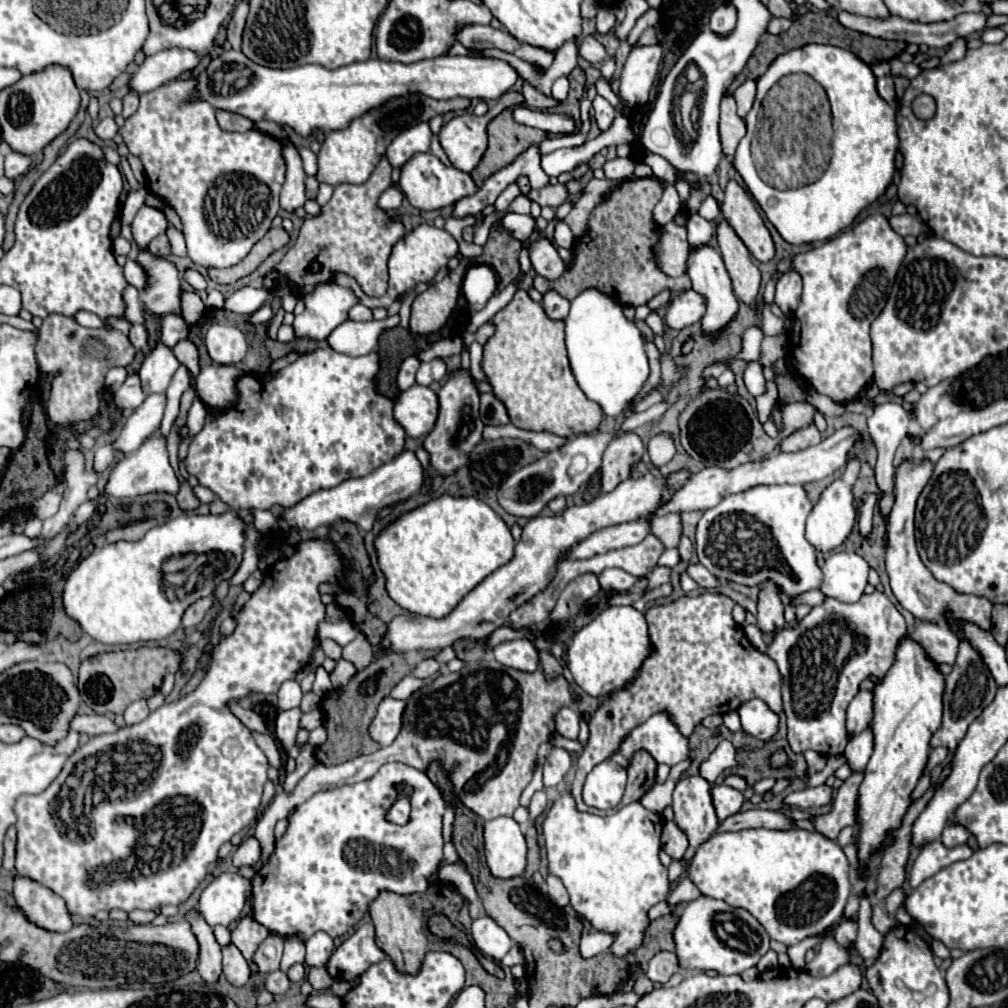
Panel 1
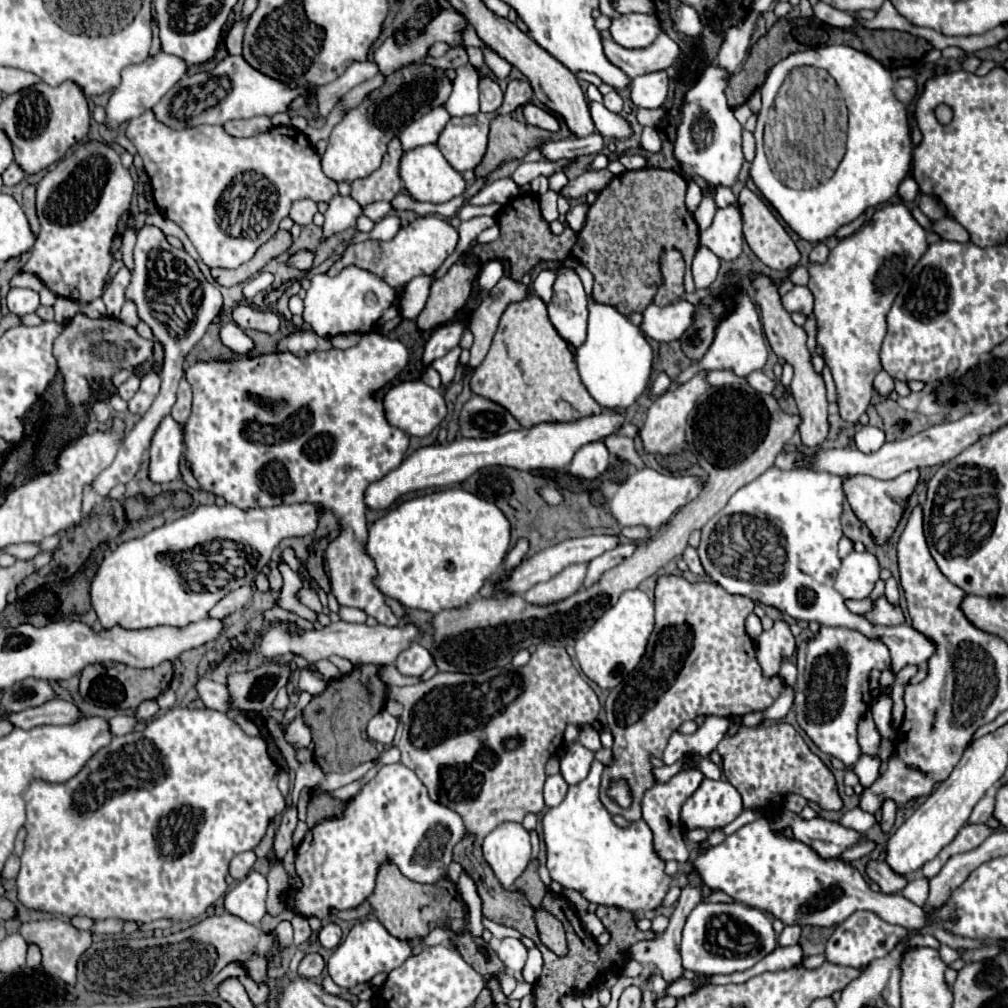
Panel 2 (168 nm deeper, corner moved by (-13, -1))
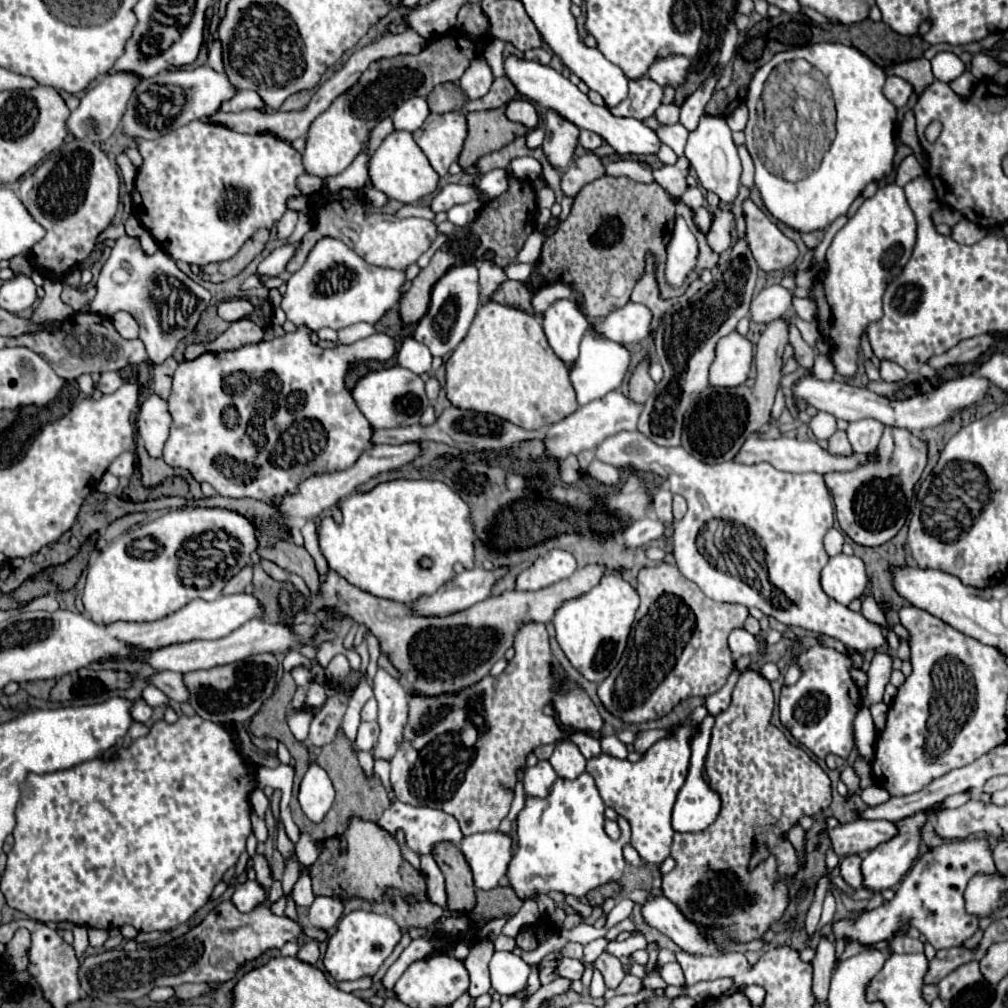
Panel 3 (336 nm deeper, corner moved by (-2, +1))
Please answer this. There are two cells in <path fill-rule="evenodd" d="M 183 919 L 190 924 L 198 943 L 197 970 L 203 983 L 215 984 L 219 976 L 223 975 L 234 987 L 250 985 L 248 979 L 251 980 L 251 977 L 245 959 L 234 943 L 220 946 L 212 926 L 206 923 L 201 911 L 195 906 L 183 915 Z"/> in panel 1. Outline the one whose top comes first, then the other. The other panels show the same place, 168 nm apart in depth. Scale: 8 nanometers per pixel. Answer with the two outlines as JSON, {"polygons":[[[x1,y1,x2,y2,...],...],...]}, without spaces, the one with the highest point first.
{"polygons":[[[195,906,183,915,183,919,190,924,192,933,199,947,197,970,206,985,215,984,222,973,221,946,216,940,214,930,200,910]],[[228,943,221,946,222,953,222,973,230,984,234,987,244,987,250,985,251,980,249,970,246,969,246,962,241,955,241,951,234,945]]]}

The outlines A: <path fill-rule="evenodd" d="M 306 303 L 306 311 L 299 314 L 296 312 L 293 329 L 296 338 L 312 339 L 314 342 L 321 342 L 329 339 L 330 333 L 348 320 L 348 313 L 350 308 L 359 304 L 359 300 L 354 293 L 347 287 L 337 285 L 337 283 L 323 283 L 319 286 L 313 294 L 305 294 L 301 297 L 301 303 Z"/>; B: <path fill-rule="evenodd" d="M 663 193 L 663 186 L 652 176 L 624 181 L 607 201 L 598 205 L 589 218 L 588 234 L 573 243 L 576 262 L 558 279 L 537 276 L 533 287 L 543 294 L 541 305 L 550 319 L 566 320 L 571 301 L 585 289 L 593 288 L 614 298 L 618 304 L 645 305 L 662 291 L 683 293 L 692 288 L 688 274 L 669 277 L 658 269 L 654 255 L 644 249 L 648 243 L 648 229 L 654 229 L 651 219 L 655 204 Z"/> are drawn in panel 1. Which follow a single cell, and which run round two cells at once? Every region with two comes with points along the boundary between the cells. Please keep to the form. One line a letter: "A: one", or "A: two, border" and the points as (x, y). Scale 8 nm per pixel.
A: one
B: two, border (543, 294), (551, 289), (570, 301)

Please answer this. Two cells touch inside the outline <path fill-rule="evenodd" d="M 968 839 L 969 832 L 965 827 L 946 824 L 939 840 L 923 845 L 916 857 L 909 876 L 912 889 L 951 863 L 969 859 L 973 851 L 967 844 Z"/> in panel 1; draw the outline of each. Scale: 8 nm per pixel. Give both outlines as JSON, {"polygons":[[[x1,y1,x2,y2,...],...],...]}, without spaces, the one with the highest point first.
{"polygons":[[[946,824,944,830,942,830,941,837,939,840,943,843,943,847,953,850,954,847,962,846,967,844,969,839,969,832,965,827]],[[937,840,923,845,919,854,912,865,909,876,909,884,913,890,919,887,925,879,929,879,930,876,951,863,969,859,973,855,973,851,968,844,954,847,953,850,947,849,947,847,943,847,940,840]]]}

